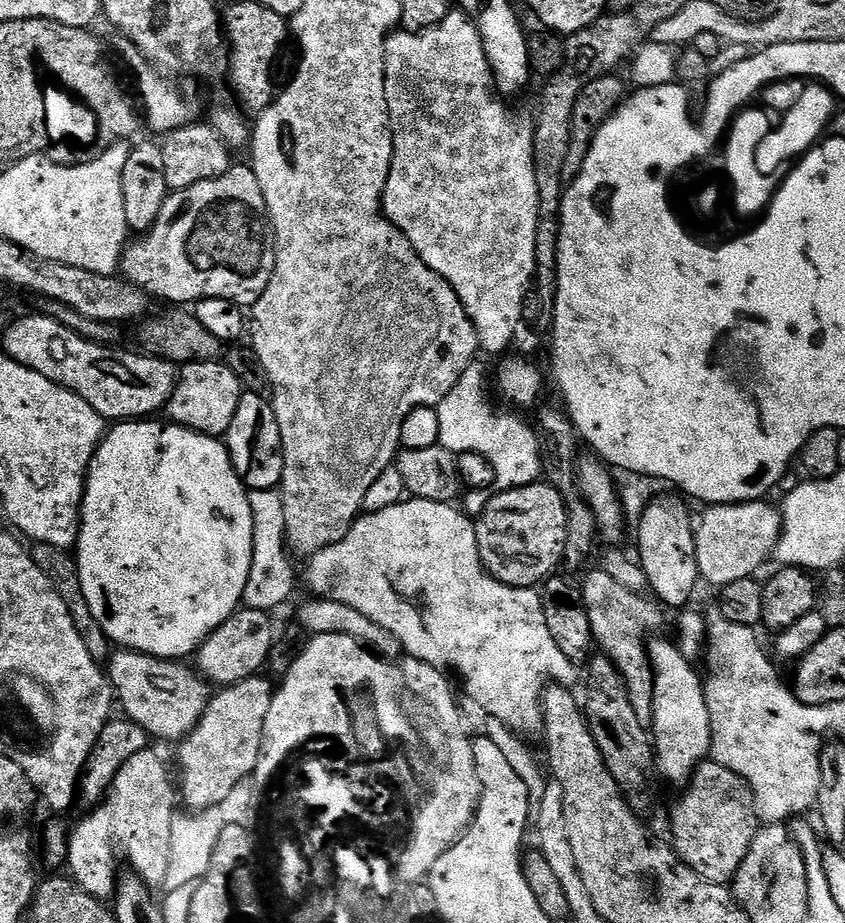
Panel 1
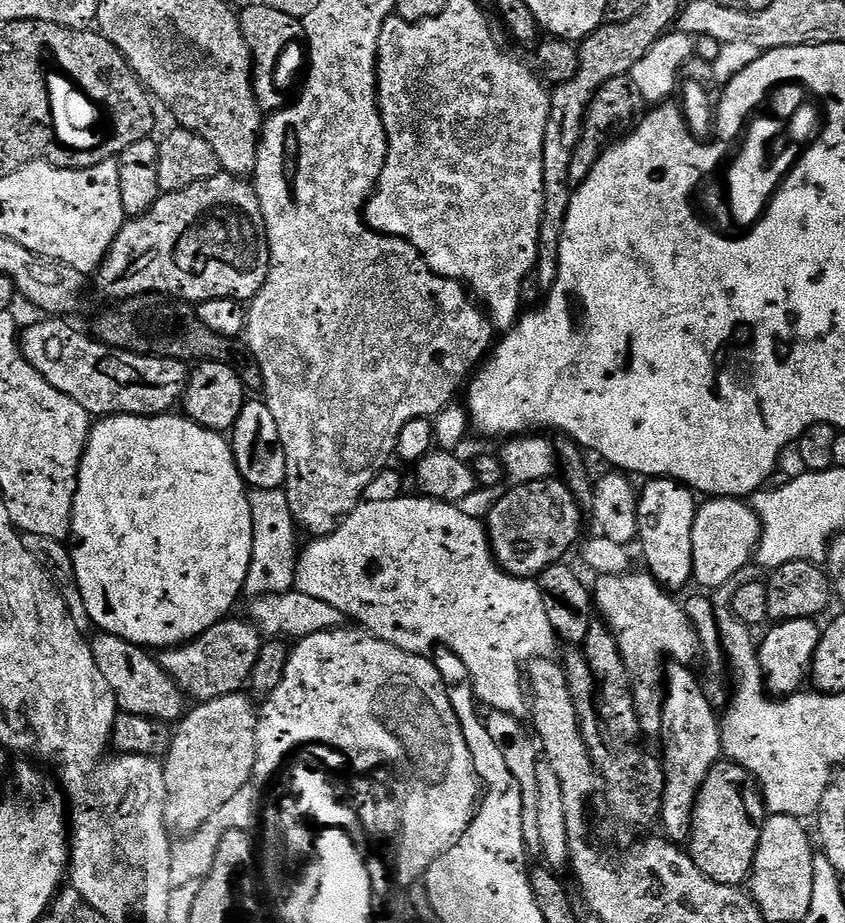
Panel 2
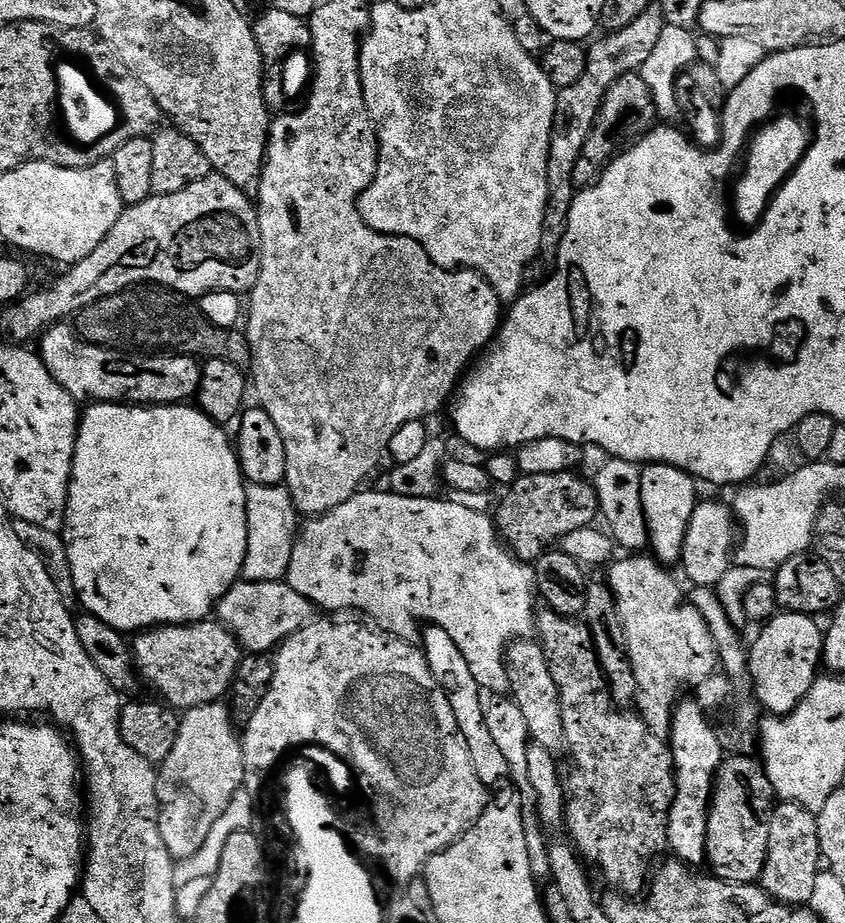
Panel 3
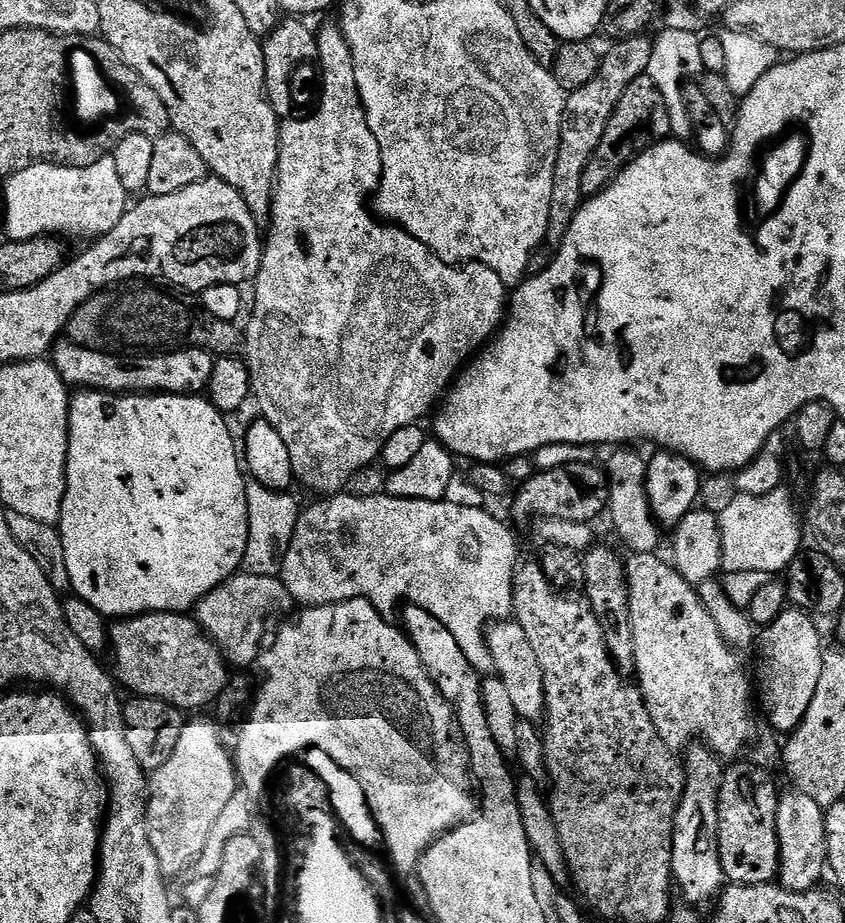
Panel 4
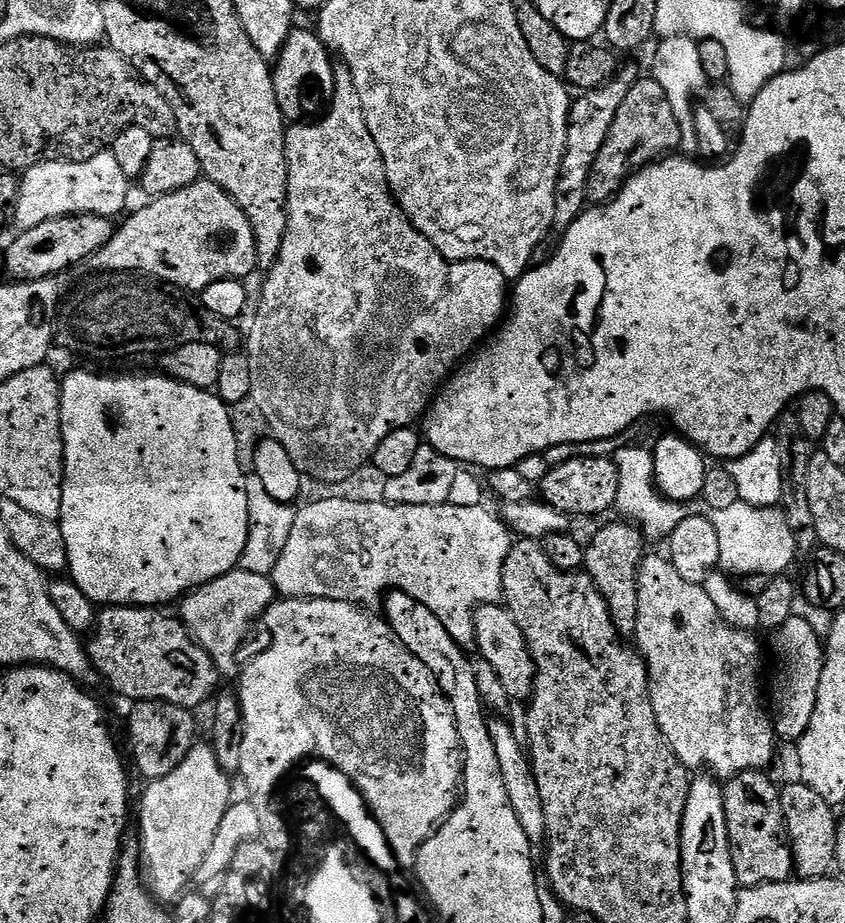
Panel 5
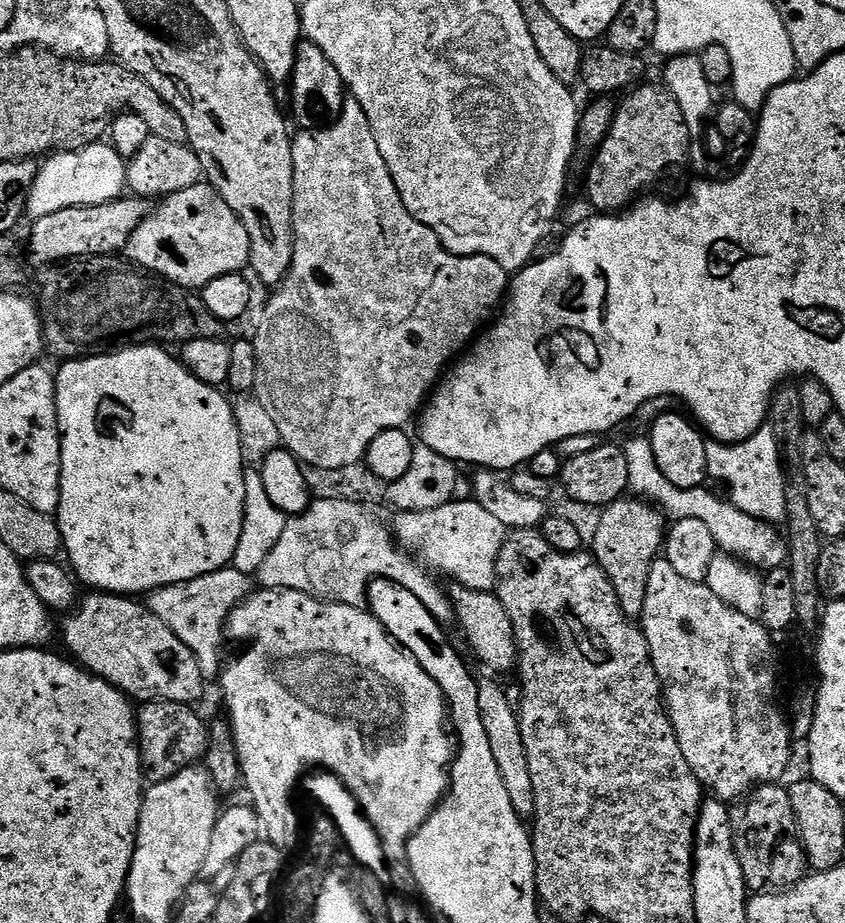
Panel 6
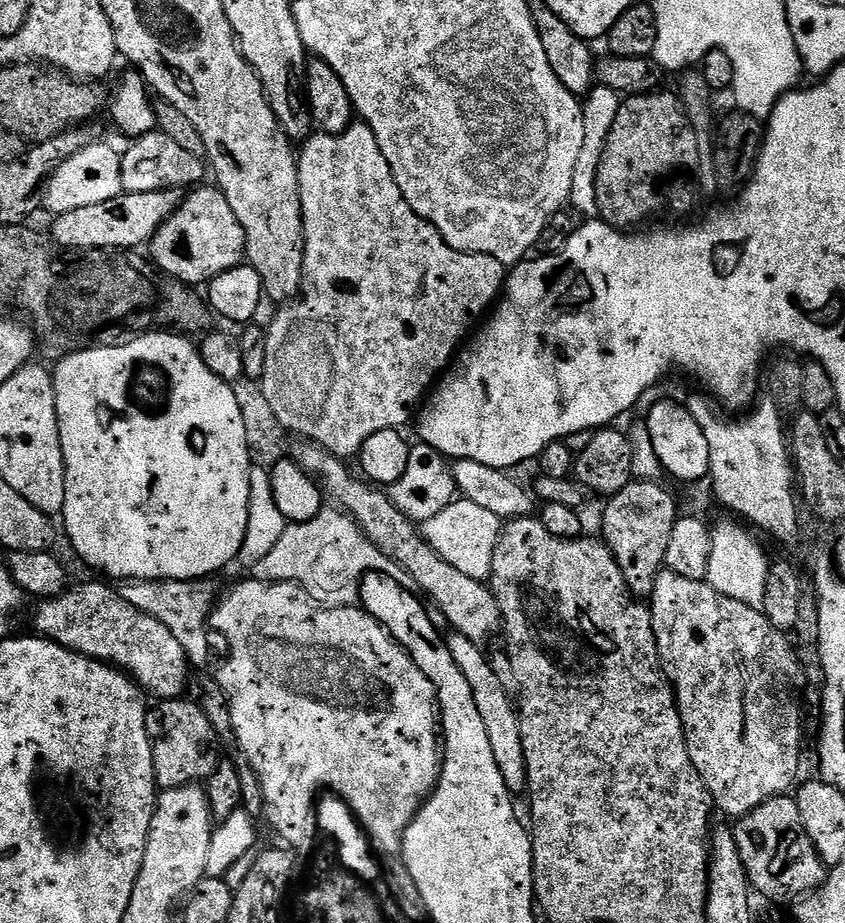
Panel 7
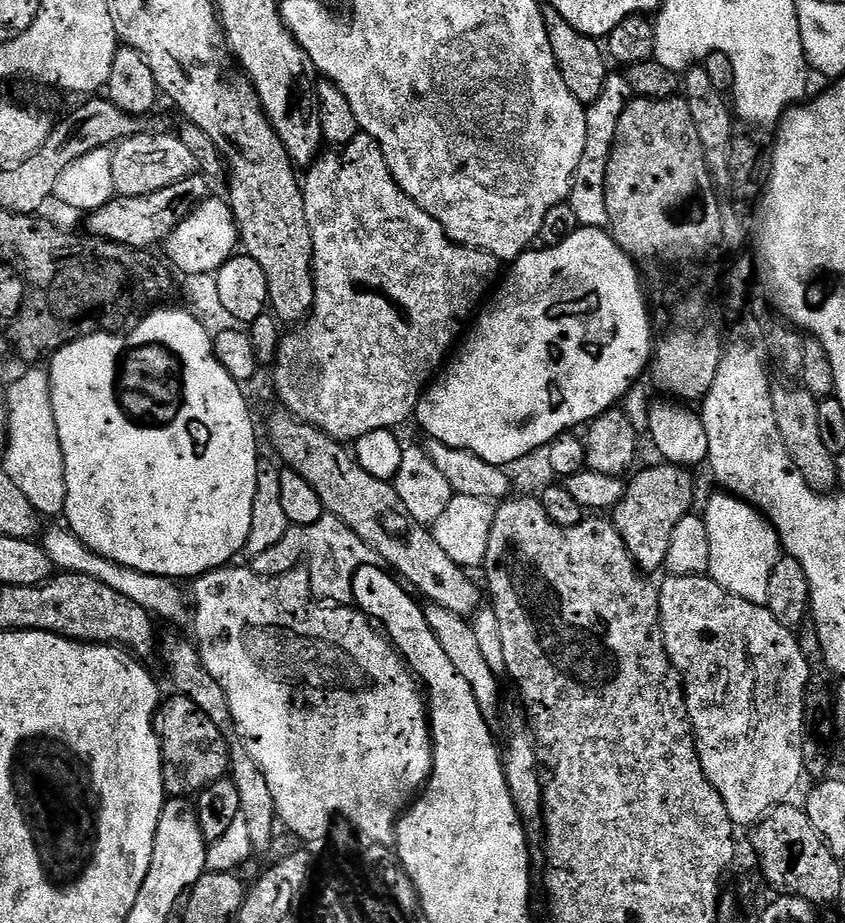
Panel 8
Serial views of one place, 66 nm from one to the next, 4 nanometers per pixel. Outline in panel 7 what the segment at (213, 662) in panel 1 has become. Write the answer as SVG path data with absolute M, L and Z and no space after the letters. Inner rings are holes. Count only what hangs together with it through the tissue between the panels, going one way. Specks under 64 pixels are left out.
M111 583L76 584L64 589L62 594L41 599L36 608L36 617L32 624L37 633L46 640L52 640L72 652L80 652L91 660L102 660L105 664L115 665L122 672L127 672L149 697L156 696L157 701L175 700L185 695L184 687L188 684L190 665L186 650L178 643L178 638L150 614L142 614L135 606L130 606Z

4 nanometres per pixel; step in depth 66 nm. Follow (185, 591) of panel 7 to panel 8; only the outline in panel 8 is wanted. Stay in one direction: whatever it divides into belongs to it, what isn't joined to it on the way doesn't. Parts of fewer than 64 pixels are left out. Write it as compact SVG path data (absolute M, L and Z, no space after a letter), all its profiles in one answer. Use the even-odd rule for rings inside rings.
M67 527L52 528L47 532L48 529L43 533L42 543L46 554L60 572L77 572L90 578L98 578L98 582L110 586L110 590L130 598L130 602L138 602L138 606L142 606L142 610L146 610L148 615L157 621L165 620L168 624L180 624L184 619L184 623L189 619L190 604L186 599L185 589L183 592L176 585L179 583L175 579L158 574L142 574L142 570L127 568L118 562L102 558L97 552L87 548Z

